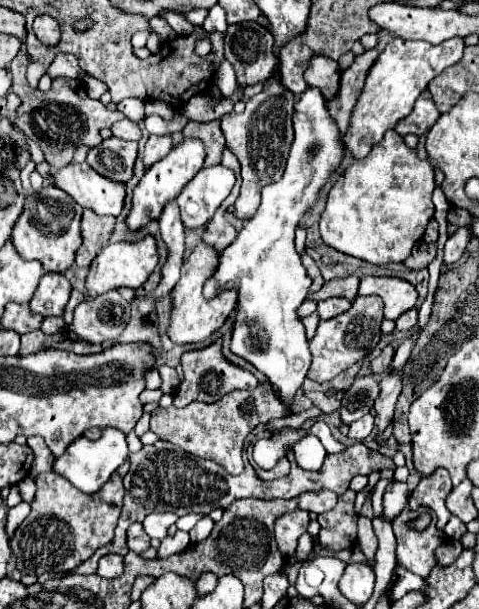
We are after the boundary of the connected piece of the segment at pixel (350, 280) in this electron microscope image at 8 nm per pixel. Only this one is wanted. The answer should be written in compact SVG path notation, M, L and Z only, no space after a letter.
M350 275L344 279L332 279L332 281L326 281L320 291L310 295L310 299L322 301L328 297L346 297L352 301L358 295L358 285L360 285L360 279L356 275Z

